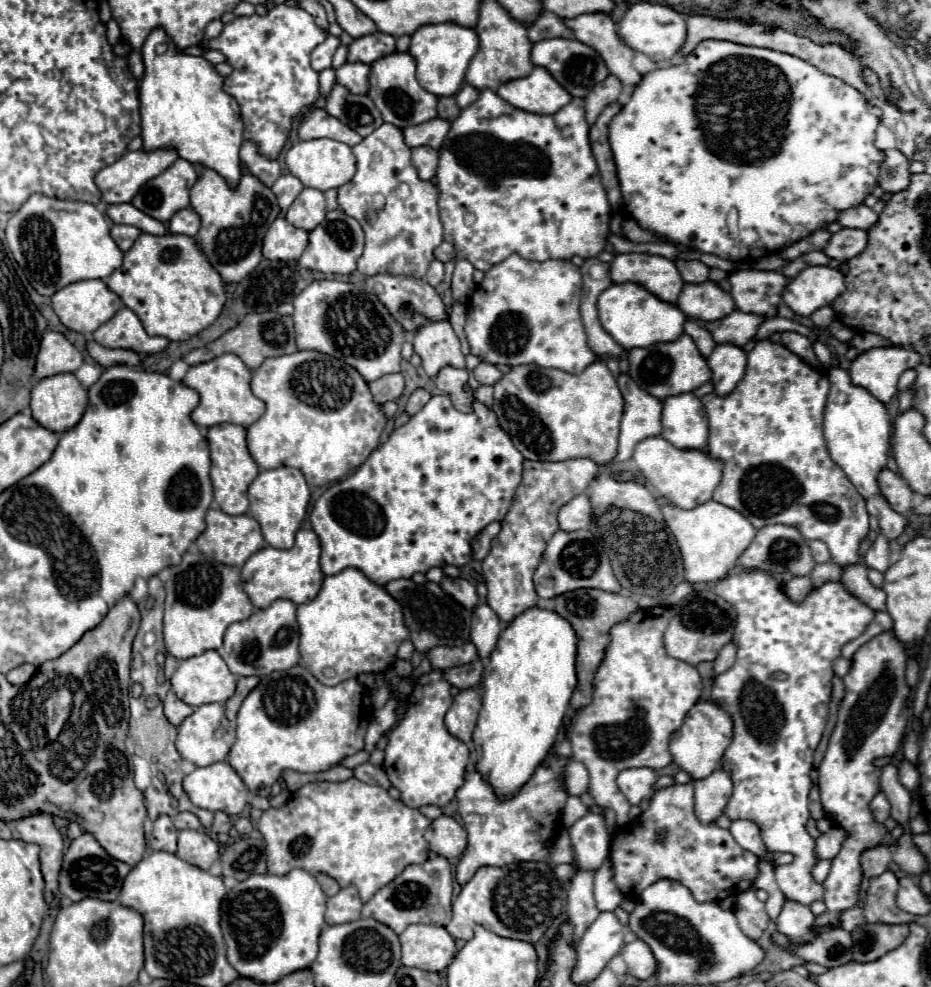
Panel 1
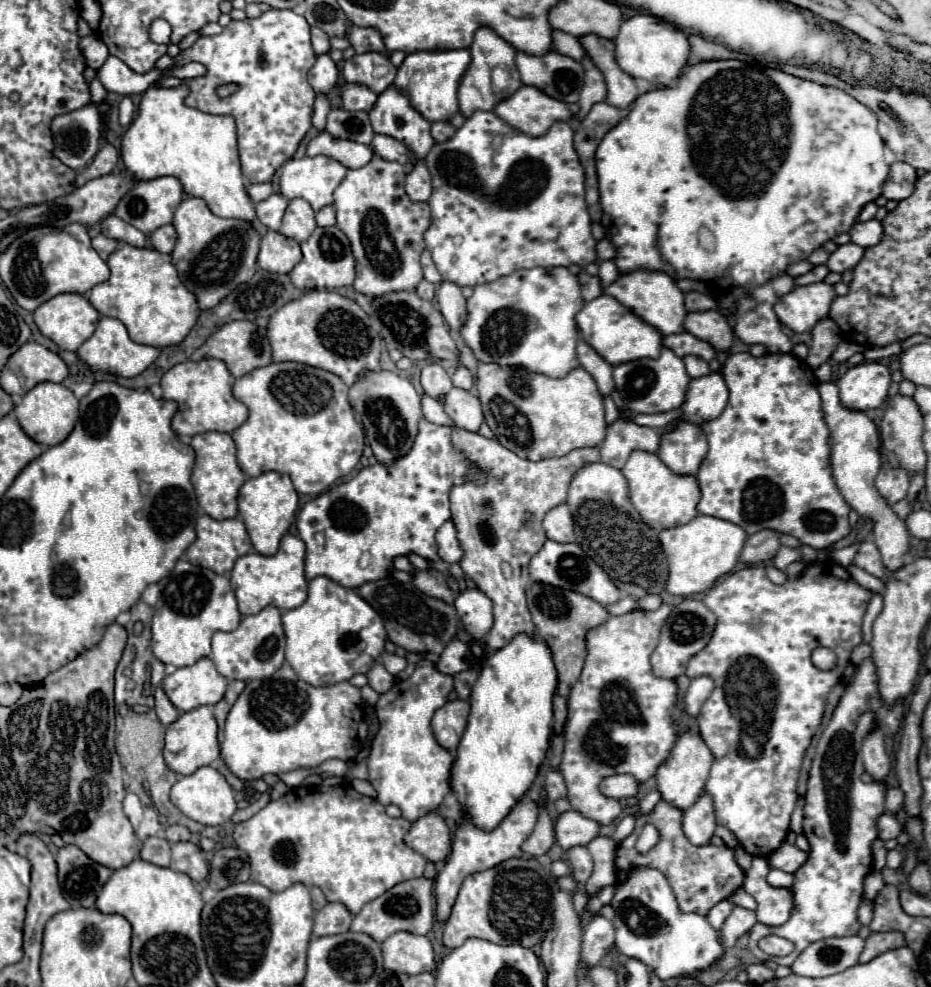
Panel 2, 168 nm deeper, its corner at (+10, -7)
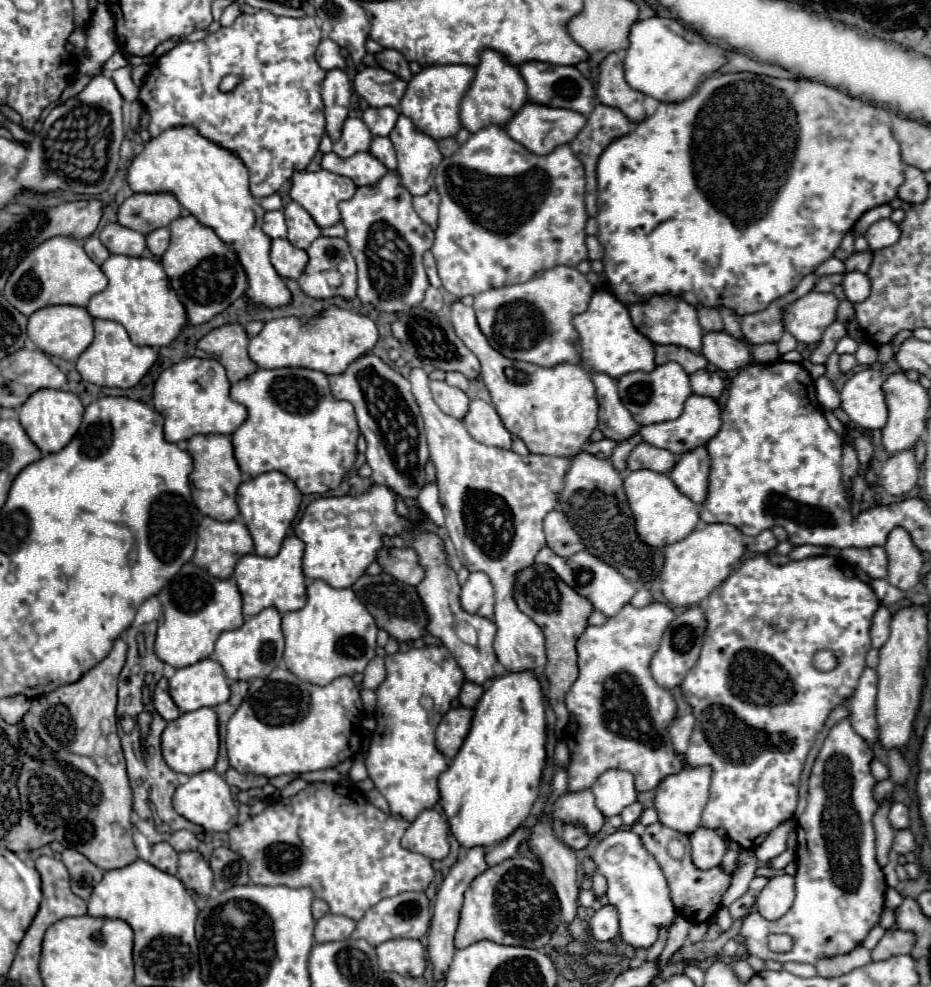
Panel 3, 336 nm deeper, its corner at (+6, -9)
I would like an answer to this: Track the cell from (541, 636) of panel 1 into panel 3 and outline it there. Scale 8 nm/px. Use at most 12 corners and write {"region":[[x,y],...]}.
{"region":[[496,676],[438,778],[464,848],[510,836],[538,798],[546,696]]}

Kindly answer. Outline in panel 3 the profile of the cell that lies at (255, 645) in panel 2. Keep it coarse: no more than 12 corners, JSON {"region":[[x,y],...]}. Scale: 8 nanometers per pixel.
{"region":[[264,608],[222,632],[216,660],[230,680],[282,664],[282,616]]}

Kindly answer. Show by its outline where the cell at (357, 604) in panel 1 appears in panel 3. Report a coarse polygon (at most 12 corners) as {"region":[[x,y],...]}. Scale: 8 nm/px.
{"region":[[312,580],[282,614],[286,668],[326,686],[364,672],[378,626],[352,588]]}

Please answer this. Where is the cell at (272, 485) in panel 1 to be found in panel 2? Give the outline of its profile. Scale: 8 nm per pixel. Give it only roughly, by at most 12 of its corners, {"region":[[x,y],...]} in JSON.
{"region":[[264,472],[238,492],[252,546],[278,550],[298,510],[288,474]]}

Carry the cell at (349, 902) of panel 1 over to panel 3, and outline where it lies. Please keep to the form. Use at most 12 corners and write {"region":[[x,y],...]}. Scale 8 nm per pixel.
{"region":[[326,914],[316,922],[316,942],[346,940],[356,922]]}

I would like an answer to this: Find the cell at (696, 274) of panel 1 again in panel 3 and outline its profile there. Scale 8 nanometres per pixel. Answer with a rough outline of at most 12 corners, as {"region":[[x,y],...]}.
{"region":[[698,306],[698,320],[706,332],[724,330],[716,308]]}

